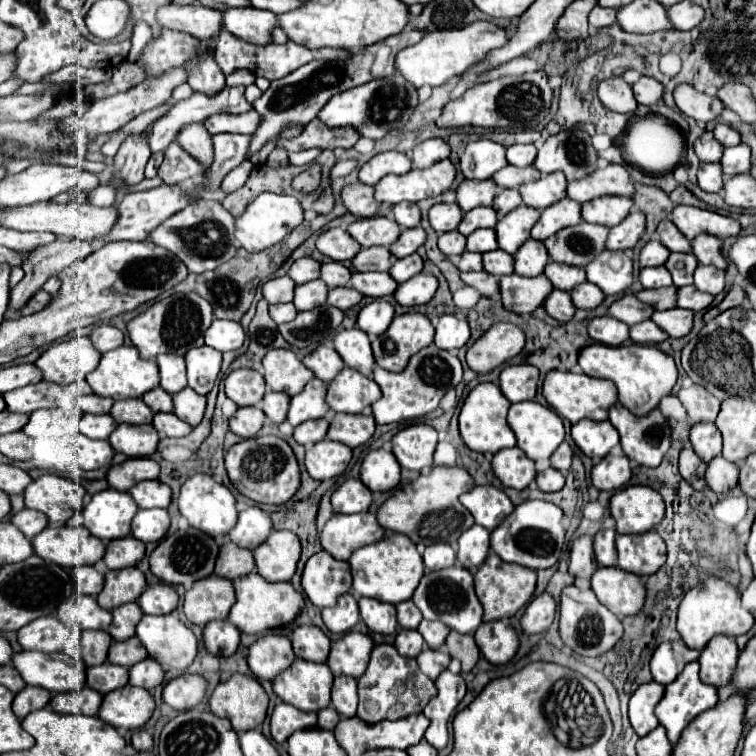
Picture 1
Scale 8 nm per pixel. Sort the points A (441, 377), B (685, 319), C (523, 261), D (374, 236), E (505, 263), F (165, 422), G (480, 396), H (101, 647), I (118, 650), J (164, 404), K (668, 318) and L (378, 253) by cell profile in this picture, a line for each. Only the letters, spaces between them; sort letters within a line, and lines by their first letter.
A
B K
C
D
E
F
G
H
I
J
L

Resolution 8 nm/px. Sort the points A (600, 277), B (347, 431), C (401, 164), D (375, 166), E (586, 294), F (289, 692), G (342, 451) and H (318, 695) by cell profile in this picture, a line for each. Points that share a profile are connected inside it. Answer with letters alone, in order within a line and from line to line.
A
B
C D
E
F H
G

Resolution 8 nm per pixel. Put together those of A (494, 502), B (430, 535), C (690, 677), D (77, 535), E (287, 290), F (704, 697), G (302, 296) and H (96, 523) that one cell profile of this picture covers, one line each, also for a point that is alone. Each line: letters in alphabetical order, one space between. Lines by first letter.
A
B
C F
D
E
G
H

